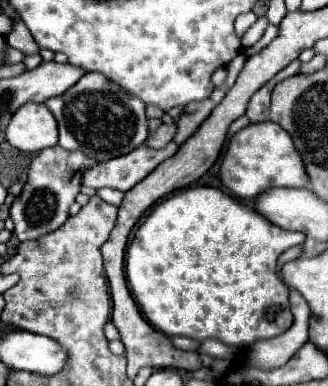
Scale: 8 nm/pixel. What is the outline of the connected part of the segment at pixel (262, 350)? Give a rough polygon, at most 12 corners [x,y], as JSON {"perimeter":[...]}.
{"perimeter":[[290,288],[294,324],[248,346],[258,370],[284,366],[308,340],[310,308]]}

